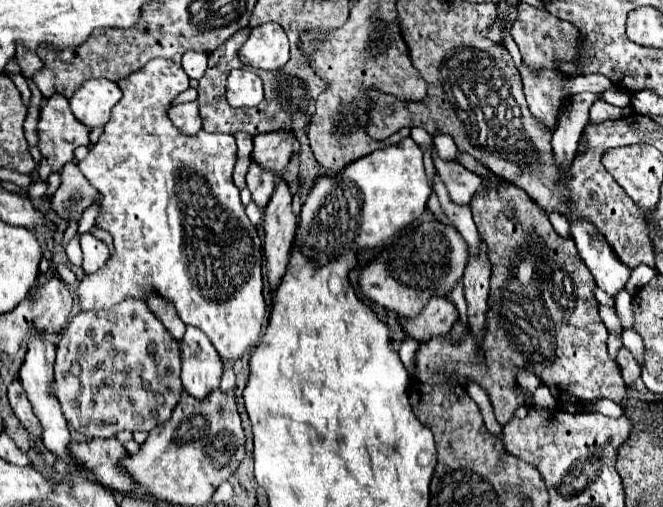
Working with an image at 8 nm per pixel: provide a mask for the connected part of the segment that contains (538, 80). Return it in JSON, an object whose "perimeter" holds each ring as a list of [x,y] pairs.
{"perimeter":[[[525,64],[521,66],[521,78],[523,78],[523,86],[525,86],[525,96],[527,96],[527,104],[529,110],[533,114],[533,118],[537,122],[541,122],[551,134],[557,128],[557,116],[559,116],[559,106],[561,106],[561,94],[577,94],[583,88],[589,88],[589,92],[605,92],[613,88],[613,82],[609,78],[605,78],[603,74],[587,74],[587,76],[575,76],[575,78],[561,78],[559,74],[553,74],[553,70],[541,70],[541,72],[533,72],[529,70]]]}

